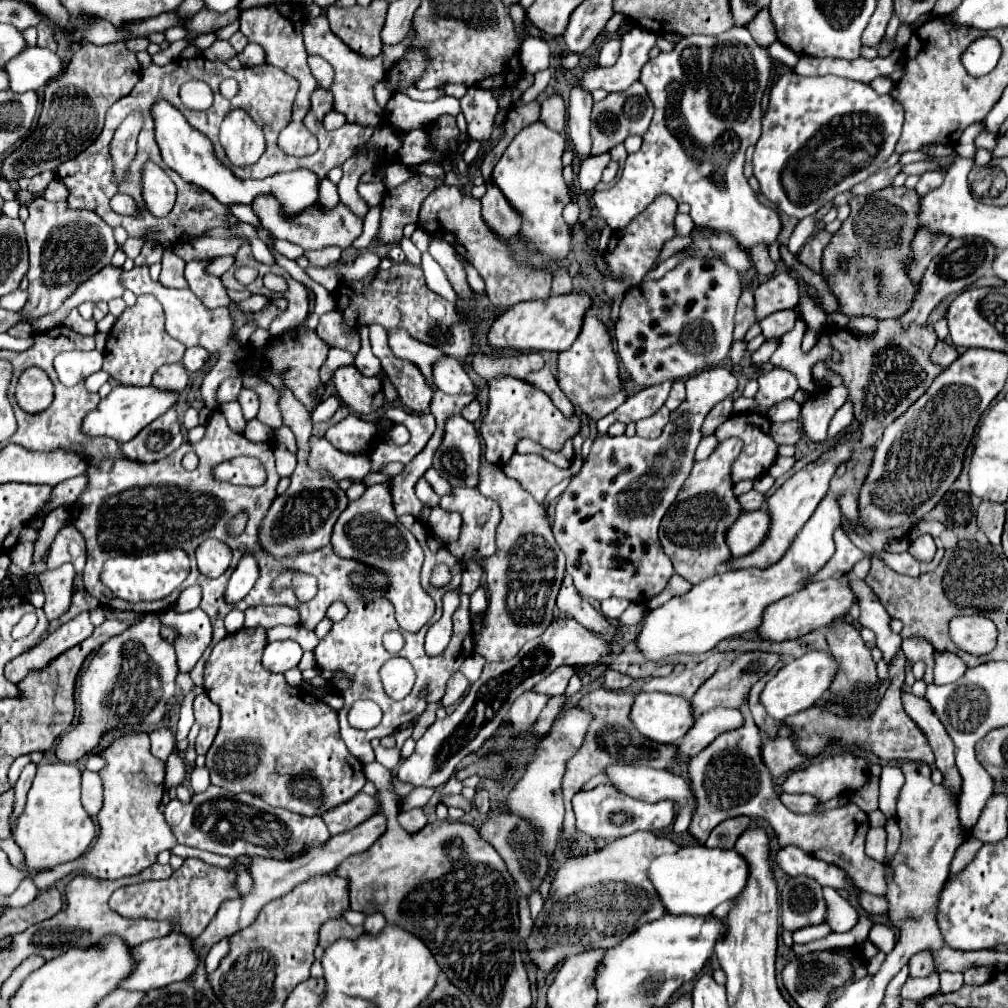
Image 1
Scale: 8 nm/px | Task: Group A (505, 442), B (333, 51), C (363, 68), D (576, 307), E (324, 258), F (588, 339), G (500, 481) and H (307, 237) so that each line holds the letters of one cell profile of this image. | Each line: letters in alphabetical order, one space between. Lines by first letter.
A
B C
D
E
F
G
H

